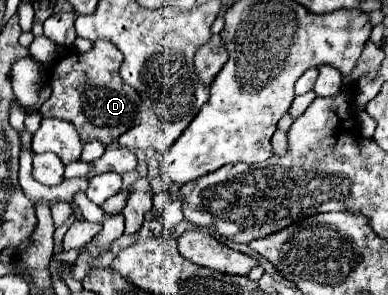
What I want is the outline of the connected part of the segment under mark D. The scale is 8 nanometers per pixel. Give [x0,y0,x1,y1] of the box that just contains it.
[41,40,141,144]

